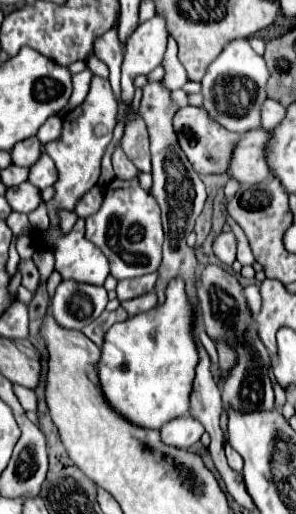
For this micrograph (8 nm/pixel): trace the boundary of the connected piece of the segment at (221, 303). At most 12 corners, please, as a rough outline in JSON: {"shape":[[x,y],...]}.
{"shape":[[219,265],[201,271],[197,297],[211,339],[239,353],[221,387],[227,411],[271,411],[271,355],[243,287]]}

